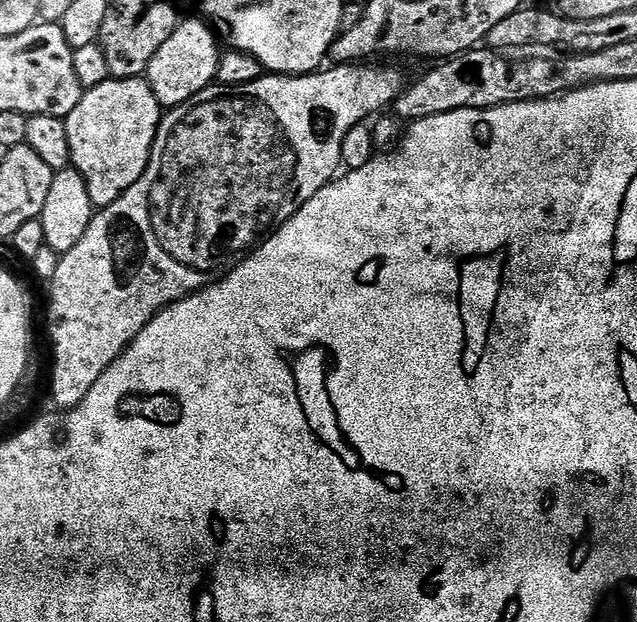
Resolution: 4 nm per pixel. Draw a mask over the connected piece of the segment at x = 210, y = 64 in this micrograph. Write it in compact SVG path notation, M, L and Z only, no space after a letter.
M181 19L170 38L162 42L158 54L154 54L154 58L148 64L146 79L152 85L158 102L165 109L176 108L216 79L222 51L222 45L219 44L221 41L217 33L203 19L200 20Z

